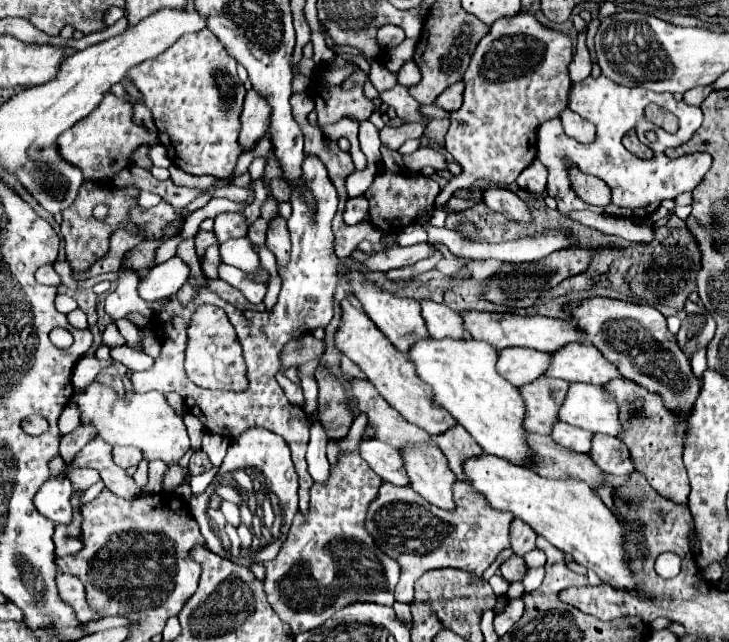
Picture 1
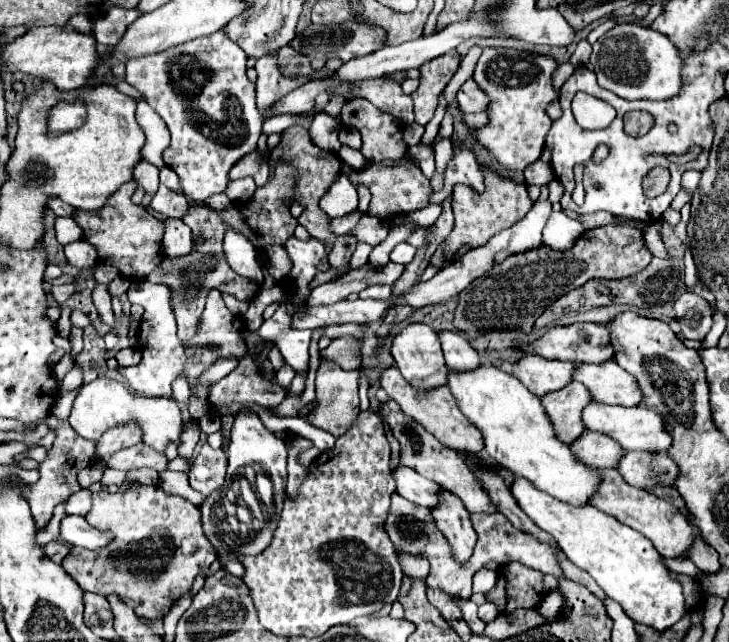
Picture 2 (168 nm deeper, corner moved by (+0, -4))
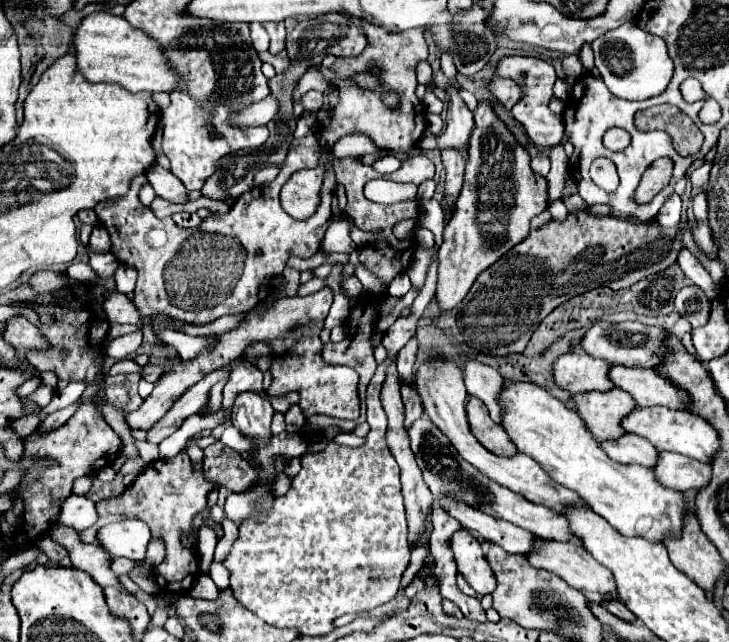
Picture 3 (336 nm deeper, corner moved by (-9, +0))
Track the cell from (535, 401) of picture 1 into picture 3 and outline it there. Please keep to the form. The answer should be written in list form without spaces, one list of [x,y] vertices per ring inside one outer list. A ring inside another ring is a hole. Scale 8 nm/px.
[[[613,389],[609,393],[577,393],[573,395],[573,403],[597,441],[619,439],[625,435],[627,431],[621,427],[621,421],[629,411],[637,409],[635,399],[623,389]]]

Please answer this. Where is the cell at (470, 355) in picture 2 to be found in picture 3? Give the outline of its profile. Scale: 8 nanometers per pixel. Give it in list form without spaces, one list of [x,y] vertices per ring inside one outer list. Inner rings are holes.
[[[467,361],[463,375],[465,375],[467,393],[473,397],[479,397],[487,405],[491,419],[501,425],[503,407],[499,403],[499,395],[505,387],[505,379],[497,373],[497,369],[491,369],[489,365],[483,365],[477,361]]]

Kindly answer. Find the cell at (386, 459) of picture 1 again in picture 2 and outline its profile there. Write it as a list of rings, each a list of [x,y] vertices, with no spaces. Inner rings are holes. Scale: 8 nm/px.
[[[404,465],[392,467],[392,477],[396,481],[396,493],[402,495],[404,499],[430,509],[436,505],[436,493],[440,489],[438,483],[418,475],[416,471]]]

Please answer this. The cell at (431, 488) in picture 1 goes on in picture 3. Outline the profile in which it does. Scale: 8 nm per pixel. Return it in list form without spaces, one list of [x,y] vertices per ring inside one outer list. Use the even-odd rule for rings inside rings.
[[[459,529],[453,535],[453,553],[459,573],[465,577],[465,581],[479,593],[479,595],[491,595],[497,587],[497,581],[493,579],[493,571],[483,555],[481,543],[473,539],[465,529]]]

